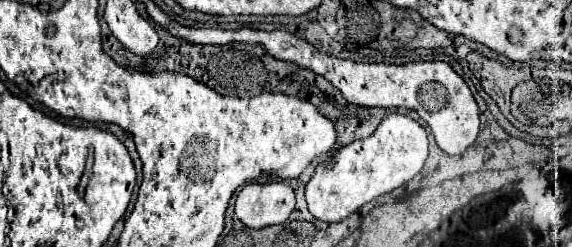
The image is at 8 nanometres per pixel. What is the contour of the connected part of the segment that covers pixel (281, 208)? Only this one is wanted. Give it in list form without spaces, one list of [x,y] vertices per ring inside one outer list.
[[[286,182],[248,184],[236,196],[238,220],[256,230],[286,222],[294,206],[294,190]]]

